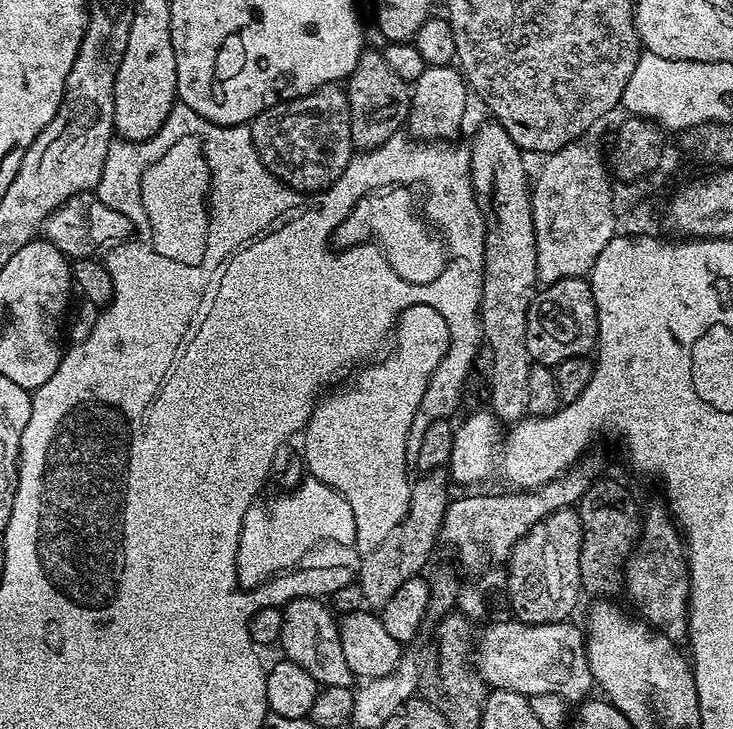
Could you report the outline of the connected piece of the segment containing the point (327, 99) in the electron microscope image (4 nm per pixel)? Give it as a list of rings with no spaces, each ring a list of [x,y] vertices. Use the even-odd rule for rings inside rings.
[[[339,83],[327,84],[305,96],[286,100],[283,104],[275,104],[250,121],[254,150],[258,150],[258,158],[262,158],[262,166],[270,170],[286,186],[295,192],[322,192],[331,189],[338,178],[342,178],[342,170],[352,161],[354,149],[350,134],[350,106],[348,93]]]

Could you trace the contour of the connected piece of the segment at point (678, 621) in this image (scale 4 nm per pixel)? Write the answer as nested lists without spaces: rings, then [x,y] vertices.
[[[663,507],[660,508],[643,513],[638,547],[626,565],[626,593],[644,611],[643,619],[653,629],[659,630],[666,638],[680,642],[688,635],[688,558],[681,529],[675,519]]]

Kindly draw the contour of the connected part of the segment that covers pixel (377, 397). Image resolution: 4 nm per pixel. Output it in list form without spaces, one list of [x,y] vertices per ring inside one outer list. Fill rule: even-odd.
[[[415,304],[400,314],[394,329],[394,340],[395,336],[396,349],[381,364],[372,362],[361,367],[355,373],[356,377],[353,375],[347,382],[333,387],[317,403],[302,433],[303,467],[309,477],[332,487],[350,504],[356,527],[354,548],[360,551],[361,557],[378,550],[378,546],[394,534],[394,526],[406,518],[413,485],[413,481],[408,480],[410,457],[406,454],[406,438],[410,434],[410,426],[414,426],[414,418],[418,415],[418,406],[422,406],[428,383],[442,358],[446,358],[446,350],[450,350],[450,326],[446,326],[446,318],[425,304]]]

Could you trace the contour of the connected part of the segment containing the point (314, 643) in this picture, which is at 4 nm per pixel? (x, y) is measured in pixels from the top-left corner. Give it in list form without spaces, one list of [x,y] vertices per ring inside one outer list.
[[[299,596],[296,600],[289,600],[283,605],[282,634],[278,641],[283,655],[294,661],[310,678],[316,680],[317,685],[329,688],[352,688],[354,677],[350,666],[346,666],[346,657],[342,652],[342,638],[337,617],[331,607],[323,599],[311,596]]]

